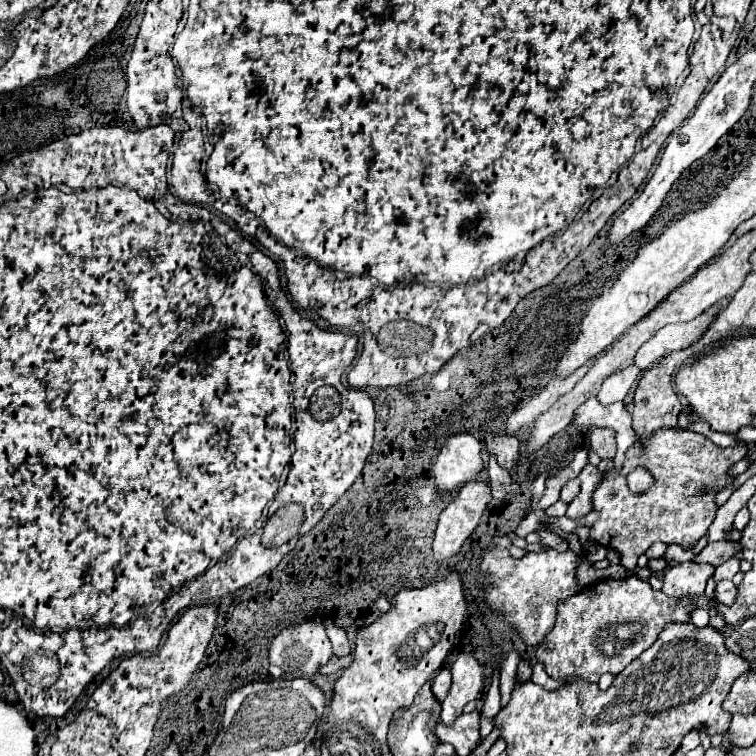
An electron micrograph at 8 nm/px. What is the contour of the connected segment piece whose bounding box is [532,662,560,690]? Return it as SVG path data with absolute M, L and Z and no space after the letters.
M536 662L536 664L532 666L532 682L544 686L546 690L556 690L556 688L560 686L556 680L552 680L552 678L546 674L546 670L542 670L542 662Z

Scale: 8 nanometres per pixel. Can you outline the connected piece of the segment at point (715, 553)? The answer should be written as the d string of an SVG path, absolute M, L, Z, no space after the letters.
M722 540L722 542L712 542L708 544L696 558L694 562L706 562L712 566L718 566L734 556L742 554L742 544L740 542L732 542L732 540Z

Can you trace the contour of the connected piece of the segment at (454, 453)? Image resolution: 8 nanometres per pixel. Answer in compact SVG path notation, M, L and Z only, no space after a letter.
M472 434L452 436L434 464L436 488L452 492L468 480L476 480L484 468L480 450L482 446Z

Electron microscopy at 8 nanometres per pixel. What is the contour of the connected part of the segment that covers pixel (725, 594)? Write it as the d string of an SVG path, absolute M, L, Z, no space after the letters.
M722 580L722 582L718 582L718 586L716 586L716 600L718 600L720 604L730 606L730 604L734 602L736 594L738 594L738 590L736 590L736 586L732 584L732 580Z

